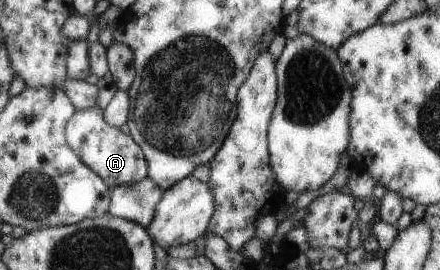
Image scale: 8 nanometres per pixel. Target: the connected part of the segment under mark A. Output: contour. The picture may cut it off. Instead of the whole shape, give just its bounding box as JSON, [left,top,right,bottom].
[64,102,147,187]

